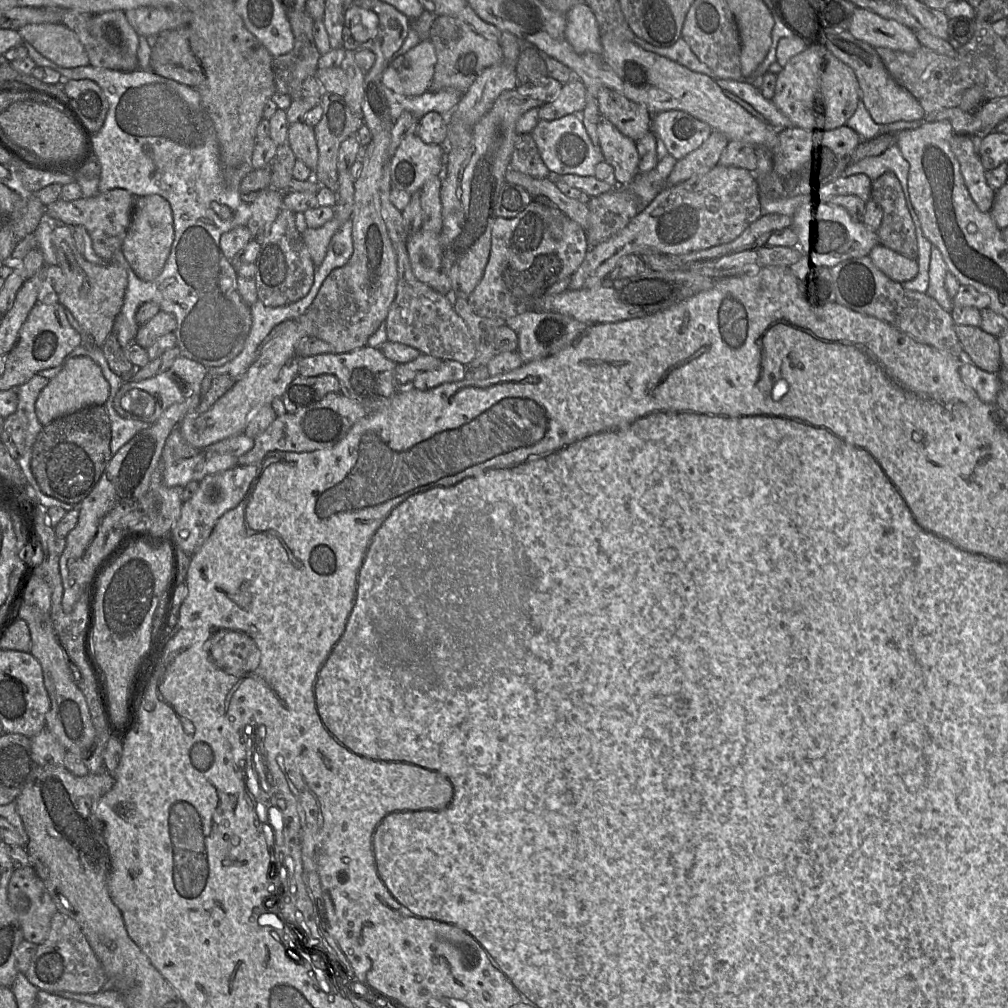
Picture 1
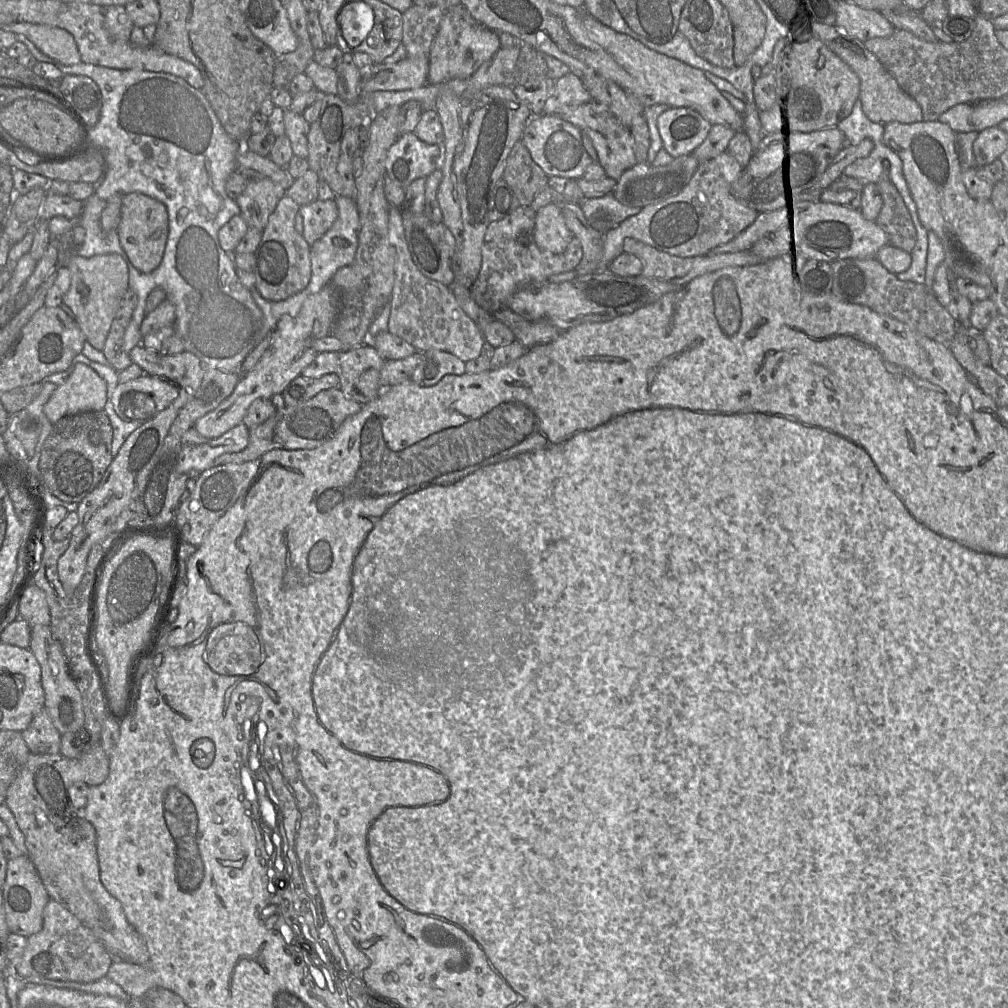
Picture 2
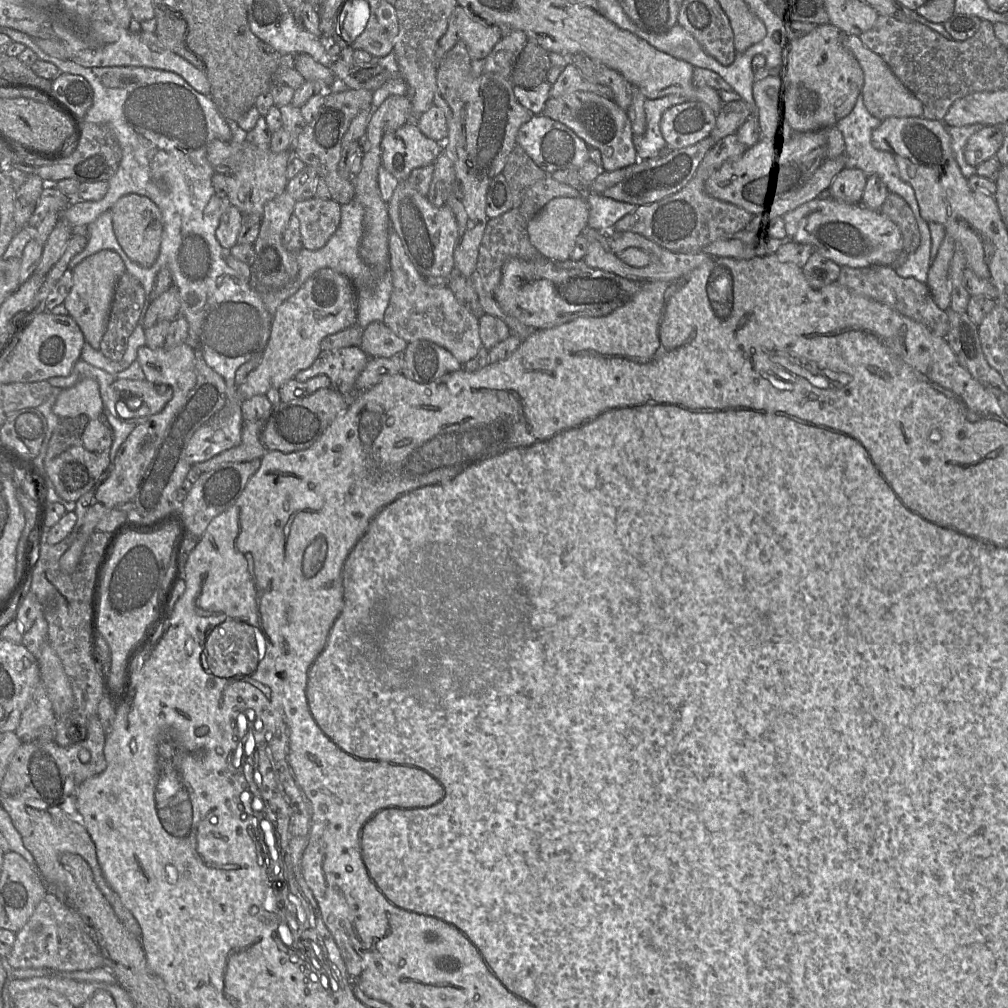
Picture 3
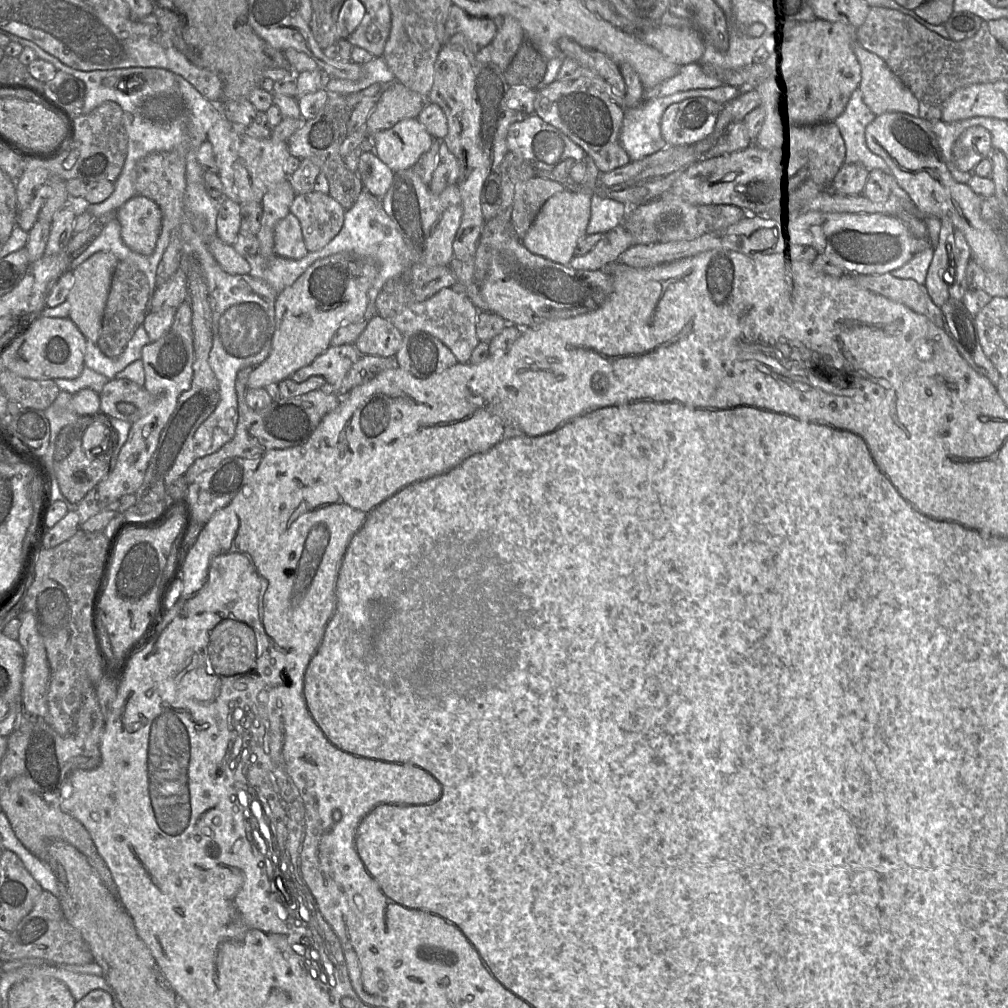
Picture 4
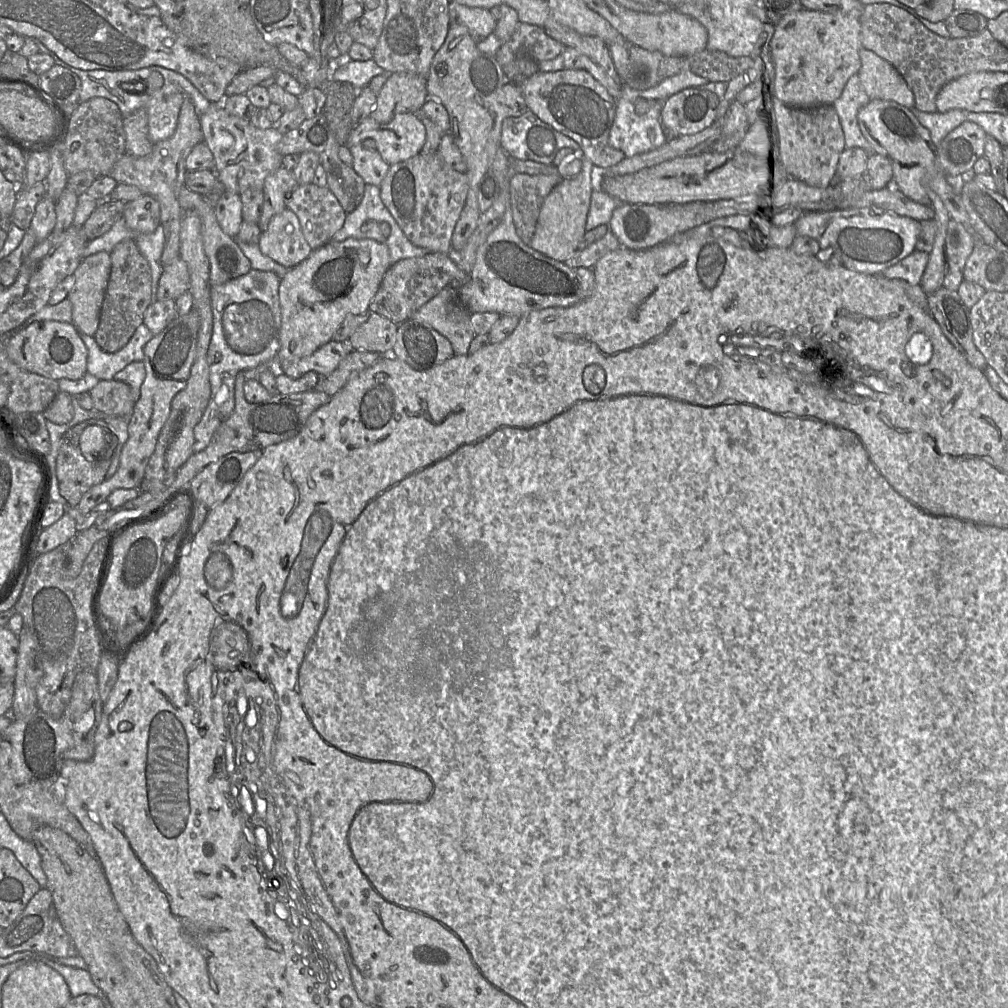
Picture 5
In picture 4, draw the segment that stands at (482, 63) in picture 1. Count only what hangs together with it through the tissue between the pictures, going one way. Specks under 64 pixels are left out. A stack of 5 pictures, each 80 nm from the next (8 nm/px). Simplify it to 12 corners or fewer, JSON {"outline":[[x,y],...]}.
{"outline":[[453,4],[444,44],[462,33],[474,54],[494,40],[494,19]]}

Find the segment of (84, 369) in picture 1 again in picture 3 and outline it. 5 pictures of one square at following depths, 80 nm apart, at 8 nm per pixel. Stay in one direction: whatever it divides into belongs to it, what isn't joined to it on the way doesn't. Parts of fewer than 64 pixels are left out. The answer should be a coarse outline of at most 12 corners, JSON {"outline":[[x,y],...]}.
{"outline":[[83,378],[62,389],[52,410],[60,418],[101,419],[98,382]]}

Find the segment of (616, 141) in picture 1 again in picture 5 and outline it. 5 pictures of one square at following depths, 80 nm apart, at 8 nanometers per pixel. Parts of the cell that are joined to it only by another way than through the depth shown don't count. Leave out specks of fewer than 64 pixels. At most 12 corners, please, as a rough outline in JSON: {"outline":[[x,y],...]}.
{"outline":[[587,71],[519,84],[538,118],[578,143],[600,172],[609,144],[615,99]]}

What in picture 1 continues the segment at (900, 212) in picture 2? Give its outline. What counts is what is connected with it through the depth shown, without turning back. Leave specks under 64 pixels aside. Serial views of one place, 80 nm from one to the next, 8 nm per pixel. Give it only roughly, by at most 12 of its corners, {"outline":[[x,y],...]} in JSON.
{"outline":[[893,172],[872,182],[879,243],[916,260],[915,226]]}

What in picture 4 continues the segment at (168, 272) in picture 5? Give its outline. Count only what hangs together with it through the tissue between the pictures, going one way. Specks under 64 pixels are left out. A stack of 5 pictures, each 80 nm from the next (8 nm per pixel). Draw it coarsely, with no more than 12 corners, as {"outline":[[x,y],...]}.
{"outline":[[179,268],[156,287],[150,310],[176,309],[188,300]]}

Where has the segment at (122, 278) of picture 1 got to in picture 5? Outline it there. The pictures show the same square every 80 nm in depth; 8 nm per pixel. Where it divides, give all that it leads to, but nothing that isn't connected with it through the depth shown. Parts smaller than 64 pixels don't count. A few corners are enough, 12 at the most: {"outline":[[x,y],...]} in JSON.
{"outline":[[111,256],[83,258],[67,298],[78,331],[93,336]]}

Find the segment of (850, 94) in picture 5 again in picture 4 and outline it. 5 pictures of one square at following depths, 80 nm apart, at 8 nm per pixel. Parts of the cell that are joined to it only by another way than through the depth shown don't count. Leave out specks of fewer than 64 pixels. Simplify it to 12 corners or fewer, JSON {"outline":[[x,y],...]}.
{"outline":[[858,87],[834,120],[846,147],[846,164],[889,175],[891,191],[911,200],[886,162],[867,146],[865,130],[876,115]]}

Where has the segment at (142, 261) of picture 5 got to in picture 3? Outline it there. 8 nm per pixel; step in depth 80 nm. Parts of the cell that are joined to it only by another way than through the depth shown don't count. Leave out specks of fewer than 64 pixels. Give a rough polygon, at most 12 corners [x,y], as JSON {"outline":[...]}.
{"outline":[[126,271],[117,281],[100,351],[120,361],[146,294]]}

